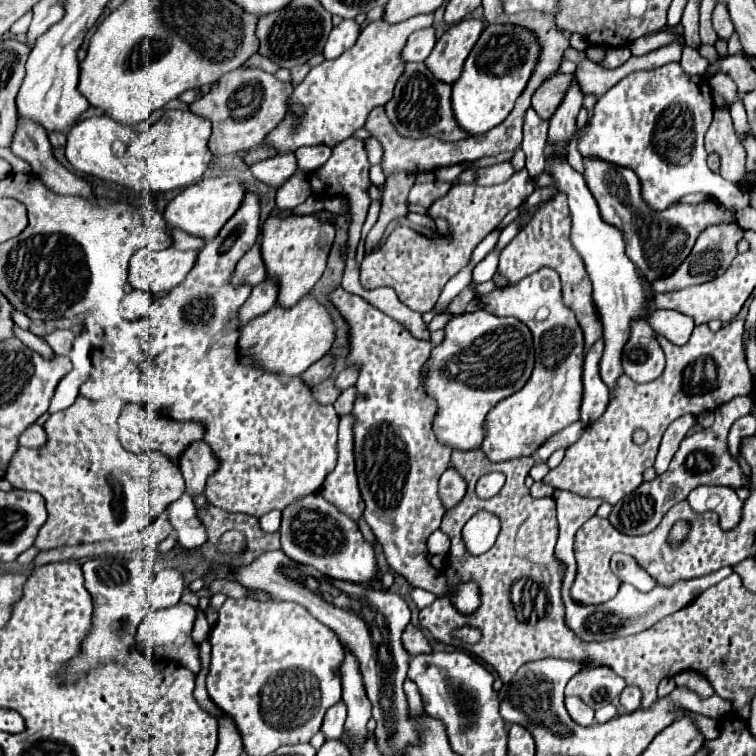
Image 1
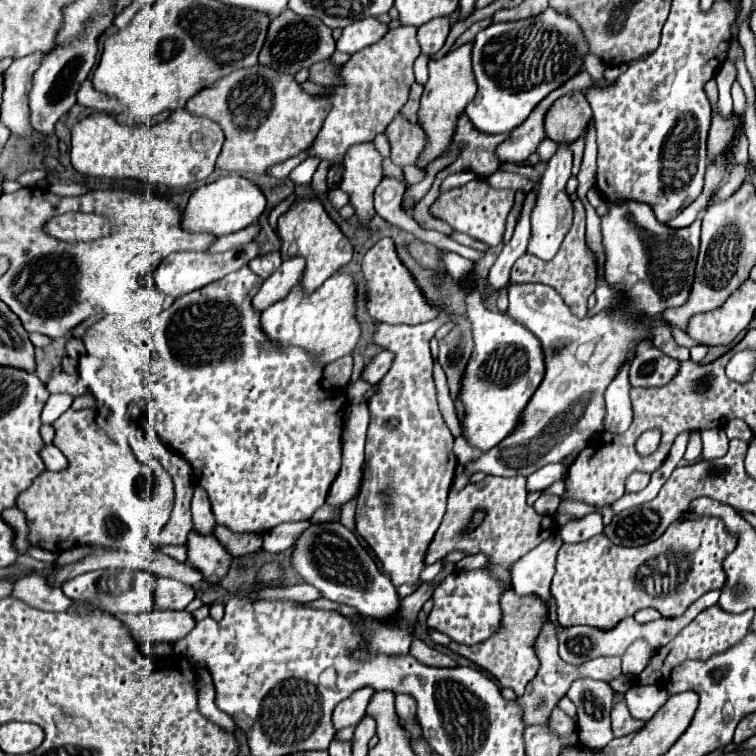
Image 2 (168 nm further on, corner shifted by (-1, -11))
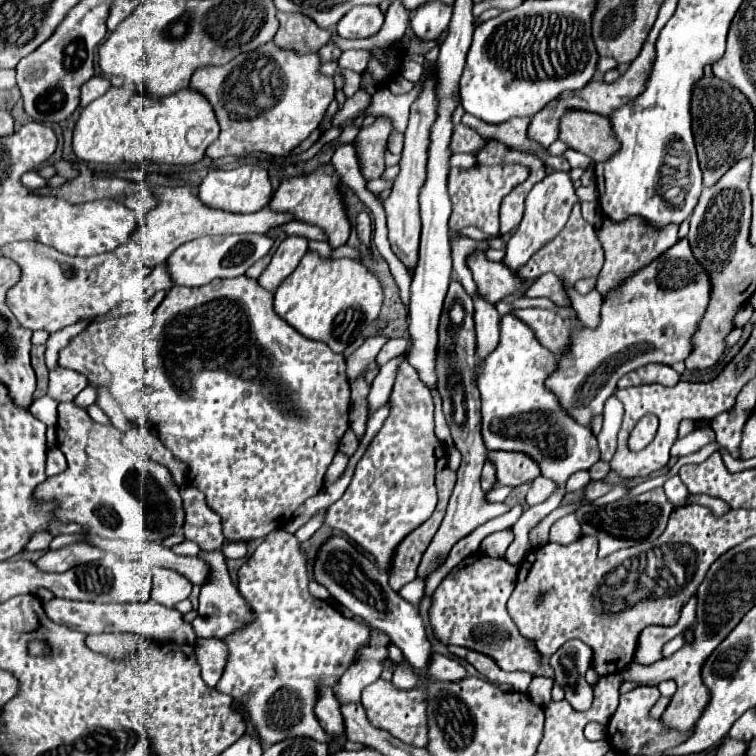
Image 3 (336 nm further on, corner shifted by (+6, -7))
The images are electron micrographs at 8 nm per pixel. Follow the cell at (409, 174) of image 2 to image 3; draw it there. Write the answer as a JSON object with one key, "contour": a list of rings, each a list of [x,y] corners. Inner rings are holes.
{"contour":[[[392,130],[388,138],[388,150],[395,155],[401,154],[404,143],[404,135]]]}

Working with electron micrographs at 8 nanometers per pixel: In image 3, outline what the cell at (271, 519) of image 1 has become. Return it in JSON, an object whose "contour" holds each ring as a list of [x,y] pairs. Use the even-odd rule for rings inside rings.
{"contour":[[[318,511],[306,525],[302,525],[296,533],[294,533],[294,537],[298,539],[298,541],[306,541],[306,539],[310,539],[310,535],[322,525],[320,521],[322,521],[322,517],[324,517],[324,511]]]}

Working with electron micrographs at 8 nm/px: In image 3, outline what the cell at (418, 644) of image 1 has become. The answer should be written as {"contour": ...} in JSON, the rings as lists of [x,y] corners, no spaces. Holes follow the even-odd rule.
{"contour":[[[432,653],[432,659],[428,663],[428,675],[432,675],[434,679],[442,679],[442,681],[458,681],[466,677],[466,669],[456,659]]]}

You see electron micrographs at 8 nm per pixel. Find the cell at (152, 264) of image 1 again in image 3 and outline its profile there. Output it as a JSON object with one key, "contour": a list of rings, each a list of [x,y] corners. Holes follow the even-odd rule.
{"contour":[[[260,233],[244,235],[222,235],[222,237],[200,237],[180,245],[164,263],[168,267],[168,277],[174,285],[200,287],[218,277],[238,277],[244,275],[250,265],[264,257],[272,247],[272,239]]]}

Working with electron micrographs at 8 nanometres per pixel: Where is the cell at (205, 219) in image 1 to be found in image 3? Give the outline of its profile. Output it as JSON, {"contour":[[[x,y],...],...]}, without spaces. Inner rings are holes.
{"contour":[[[254,165],[236,167],[236,169],[230,169],[230,171],[224,171],[224,169],[210,171],[198,187],[198,199],[206,207],[220,209],[220,211],[232,211],[232,213],[260,211],[262,207],[268,205],[270,197],[272,197],[272,187],[270,187],[270,181],[268,181],[268,171],[254,167]]]}

